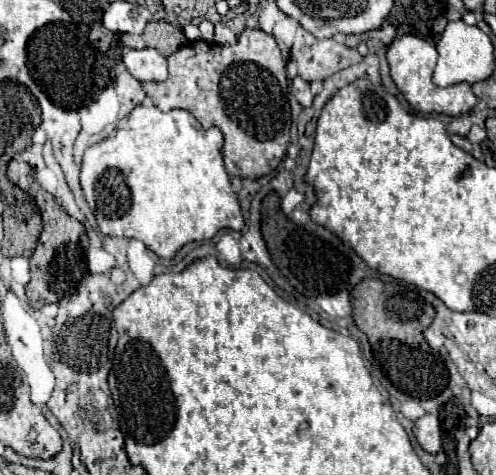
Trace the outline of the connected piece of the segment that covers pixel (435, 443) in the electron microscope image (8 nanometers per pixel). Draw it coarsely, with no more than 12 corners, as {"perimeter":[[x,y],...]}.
{"perimeter":[[438,413],[414,423],[414,437],[432,455],[442,451]]}

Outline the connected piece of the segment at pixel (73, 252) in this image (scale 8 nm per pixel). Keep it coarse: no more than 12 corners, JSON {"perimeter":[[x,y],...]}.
{"perimeter":[[12,159],[44,231],[30,257],[30,307],[58,303],[86,275],[86,229]]}

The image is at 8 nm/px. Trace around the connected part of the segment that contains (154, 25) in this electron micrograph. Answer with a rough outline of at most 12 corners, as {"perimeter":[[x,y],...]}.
{"perimeter":[[150,21],[142,33],[146,47],[164,57],[188,43],[182,29]]}

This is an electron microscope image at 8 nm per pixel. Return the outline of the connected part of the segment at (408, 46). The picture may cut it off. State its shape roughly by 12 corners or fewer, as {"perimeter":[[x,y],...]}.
{"perimeter":[[416,35],[388,47],[390,75],[420,113],[466,115],[470,83],[432,81],[438,51]]}

